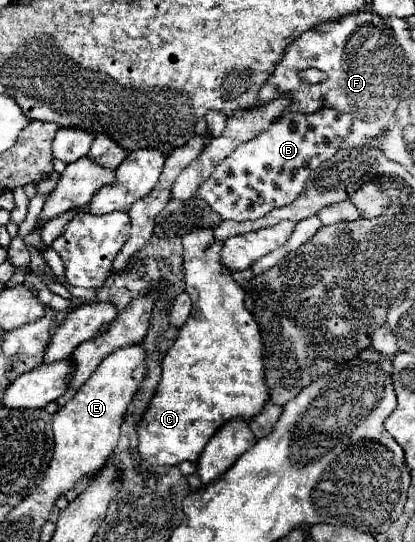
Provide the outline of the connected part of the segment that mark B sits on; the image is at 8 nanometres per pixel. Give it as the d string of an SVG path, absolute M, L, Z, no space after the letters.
M333 108L317 110L313 114L291 112L273 122L263 134L233 150L233 154L229 154L203 182L197 196L225 220L257 220L273 208L293 202L311 172L339 152L349 128L351 116Z

